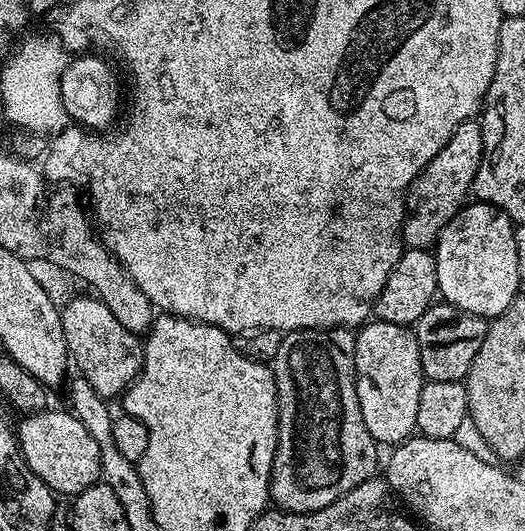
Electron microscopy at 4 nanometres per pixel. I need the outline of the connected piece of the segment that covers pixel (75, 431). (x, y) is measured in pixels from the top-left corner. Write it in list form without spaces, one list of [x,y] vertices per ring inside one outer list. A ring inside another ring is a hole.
[[[69,410],[37,411],[21,421],[23,423],[16,427],[16,438],[22,459],[51,491],[59,496],[73,497],[101,480],[100,445],[92,441],[92,433],[88,433],[88,429],[84,429],[82,422]]]

